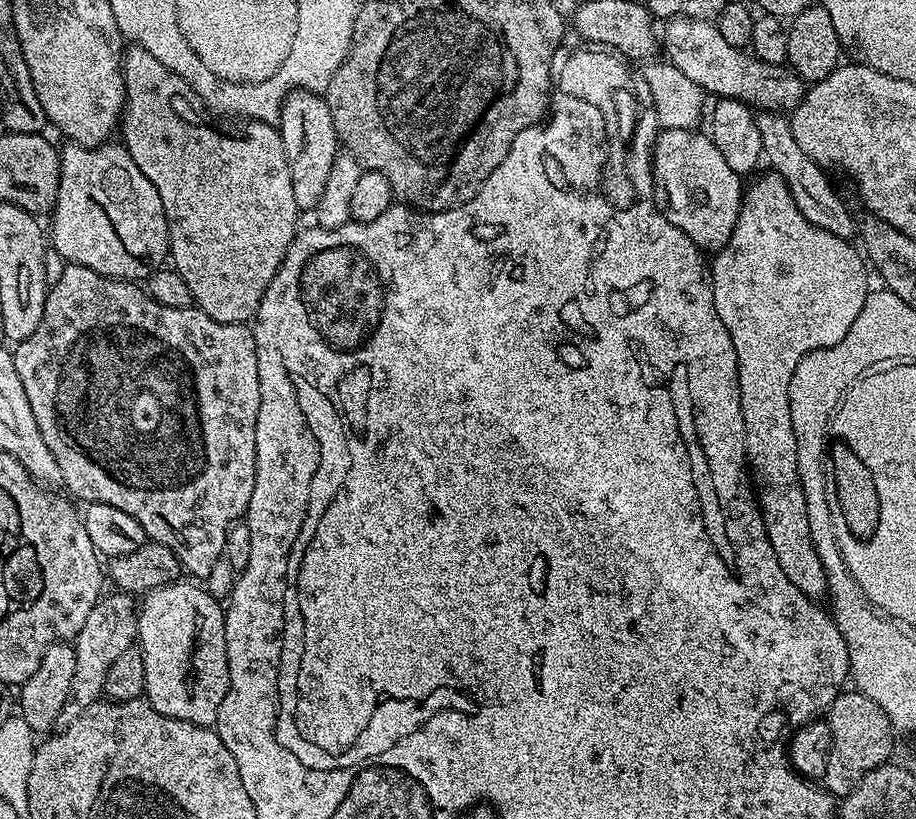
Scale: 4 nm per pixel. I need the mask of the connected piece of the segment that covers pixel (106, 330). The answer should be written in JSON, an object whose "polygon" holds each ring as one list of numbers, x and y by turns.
{"polygon":[[65,263,64,269,62,270,62,278,58,278,58,282,54,282,49,287,46,306,42,314,42,322,38,326,38,330,34,330,34,334,30,334,30,338,26,338,22,343,15,345,14,351,12,352,12,361,14,362,14,370,18,370,18,378,22,378,22,386,26,390,26,398,30,402,30,410,34,410,34,422,38,422,38,430,42,434,42,442,46,442,46,446,50,446,50,454,54,454,54,462,58,462,58,470,60,471,62,484,65,484,78,499,84,500,83,502,87,502,88,504,109,504,118,510,122,510,122,514,130,514,130,518,134,518,140,523,145,537,151,543,166,546,176,555,181,569,187,575,188,572,192,575,189,577,205,578,208,576,210,570,214,567,214,562,217,562,220,557,223,557,228,527,231,524,237,523,247,513,250,494,254,494,254,482,256,481,256,423,258,422,258,406,260,405,260,387,258,386,256,343,254,342,252,328,247,323,223,324,214,318,210,318,210,314,206,314,202,309,195,306,190,308,162,306,162,302,154,299,139,283,131,280,115,280,109,276,98,274,86,266]]}

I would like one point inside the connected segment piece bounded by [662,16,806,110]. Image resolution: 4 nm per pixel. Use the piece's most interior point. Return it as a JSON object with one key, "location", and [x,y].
{"location":[694,46]}

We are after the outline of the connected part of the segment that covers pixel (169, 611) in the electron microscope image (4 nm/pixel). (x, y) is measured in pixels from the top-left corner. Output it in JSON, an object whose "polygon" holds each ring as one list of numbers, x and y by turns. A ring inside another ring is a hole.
{"polygon":[[177,582,143,593,136,617,136,640,144,667,144,696,149,704,170,718,191,724,215,725,222,698,228,689,228,659,226,658,225,609,221,601,211,597,199,583]]}

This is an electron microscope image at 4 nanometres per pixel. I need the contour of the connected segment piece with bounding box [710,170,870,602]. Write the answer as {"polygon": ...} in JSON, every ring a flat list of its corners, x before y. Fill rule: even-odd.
{"polygon":[[777,172,765,173,765,176,757,175,757,180,743,189,738,222,730,234,730,242,715,253,713,264,711,261,712,297,714,310,718,310,718,318,722,318,722,326,726,326,730,342,734,342,744,423,744,455,751,483,758,493,766,538,770,538,770,546,774,546,782,574,816,602,827,593,828,587,818,550,814,550,814,538,810,538,806,494,802,494,802,482,798,478,798,446,794,442,794,426,790,426,790,378,794,378,794,366,798,366,806,354,846,338,846,330,854,326,854,318,858,318,868,297,870,268,857,245,855,248,840,234,811,224,800,213,787,182]]}

